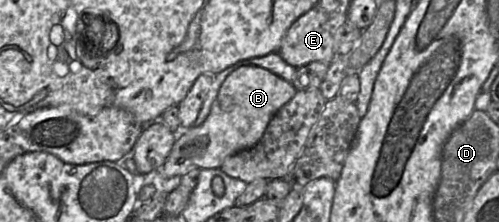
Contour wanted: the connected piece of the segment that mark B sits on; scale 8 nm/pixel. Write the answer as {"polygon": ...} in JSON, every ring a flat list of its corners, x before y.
{"polygon":[[242,66,222,83,206,120,199,126,181,130,160,170,164,188,194,168,220,168,223,161,257,144,273,115,296,93,292,83,259,66]]}

